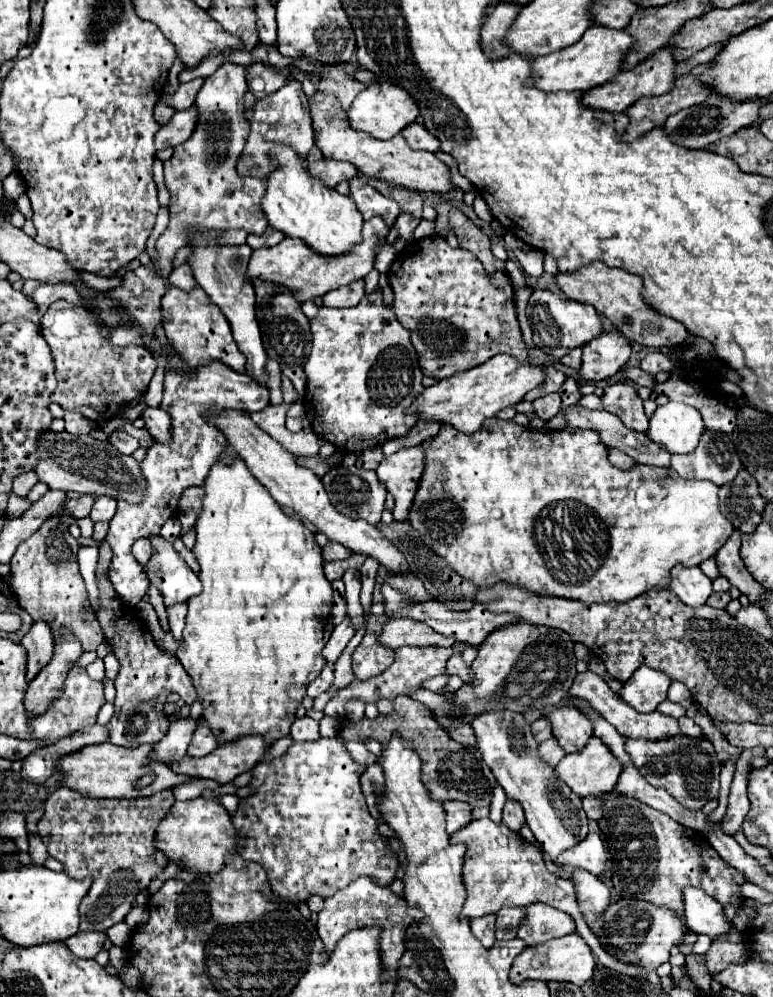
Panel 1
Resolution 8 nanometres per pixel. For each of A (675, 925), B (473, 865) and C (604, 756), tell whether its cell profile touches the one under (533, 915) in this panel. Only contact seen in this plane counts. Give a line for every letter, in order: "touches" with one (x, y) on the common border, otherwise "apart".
A: apart
B: touches (559, 909)
C: apart

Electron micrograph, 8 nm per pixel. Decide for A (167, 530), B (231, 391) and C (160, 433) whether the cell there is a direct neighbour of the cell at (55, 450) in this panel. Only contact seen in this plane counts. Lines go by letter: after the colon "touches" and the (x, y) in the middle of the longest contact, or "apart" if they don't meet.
A: apart
B: touches (143, 492)
C: apart

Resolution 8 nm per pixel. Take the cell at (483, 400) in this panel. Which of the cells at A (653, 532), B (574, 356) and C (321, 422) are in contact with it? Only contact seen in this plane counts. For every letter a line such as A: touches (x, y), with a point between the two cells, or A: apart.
A: touches (466, 433)
B: apart
C: touches (413, 402)

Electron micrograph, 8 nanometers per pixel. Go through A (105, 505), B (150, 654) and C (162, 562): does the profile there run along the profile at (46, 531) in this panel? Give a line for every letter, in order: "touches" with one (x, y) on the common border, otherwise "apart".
A: apart
B: touches (100, 626)
C: apart

